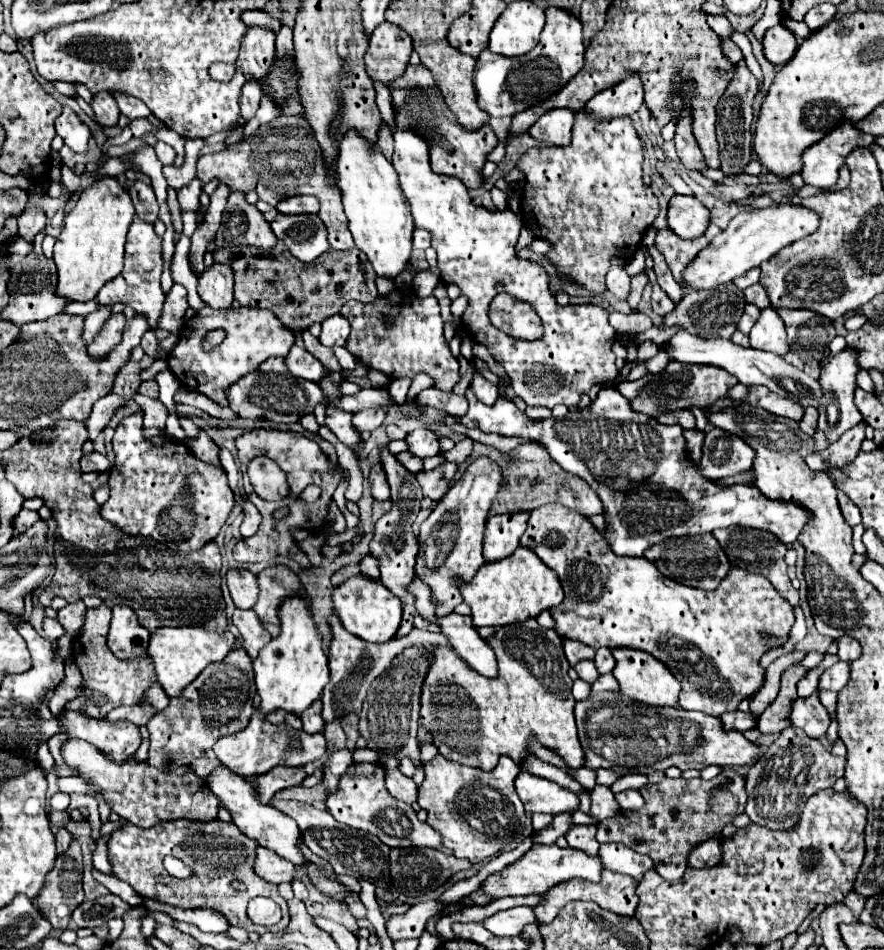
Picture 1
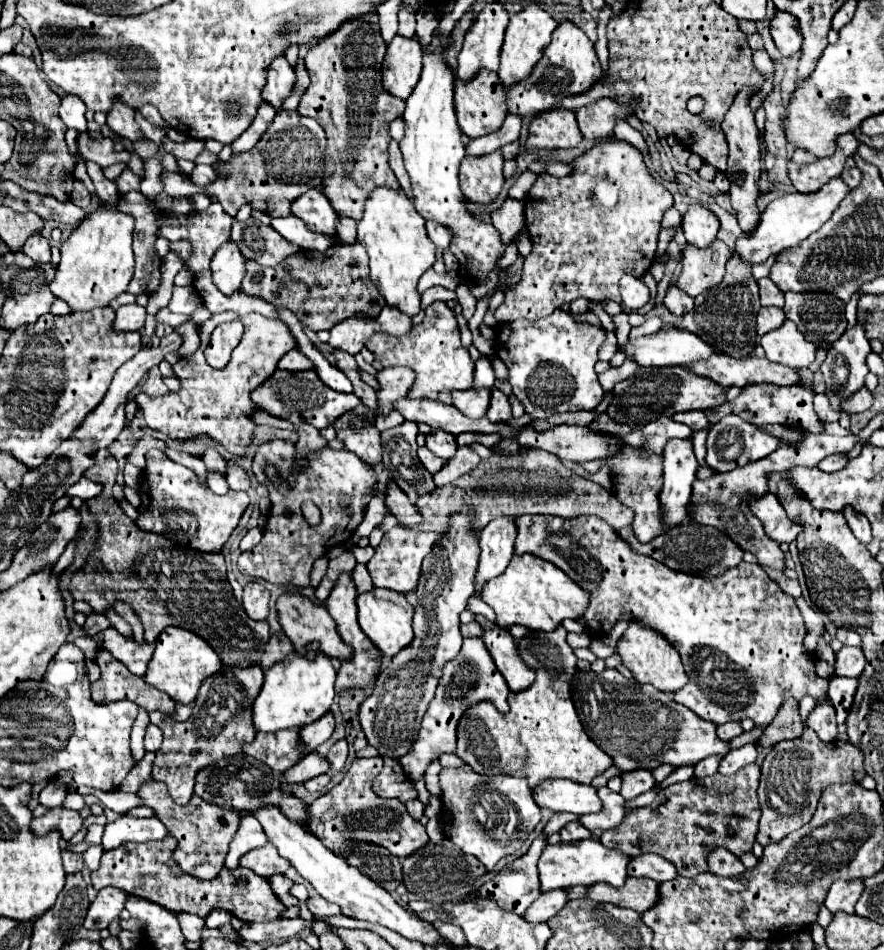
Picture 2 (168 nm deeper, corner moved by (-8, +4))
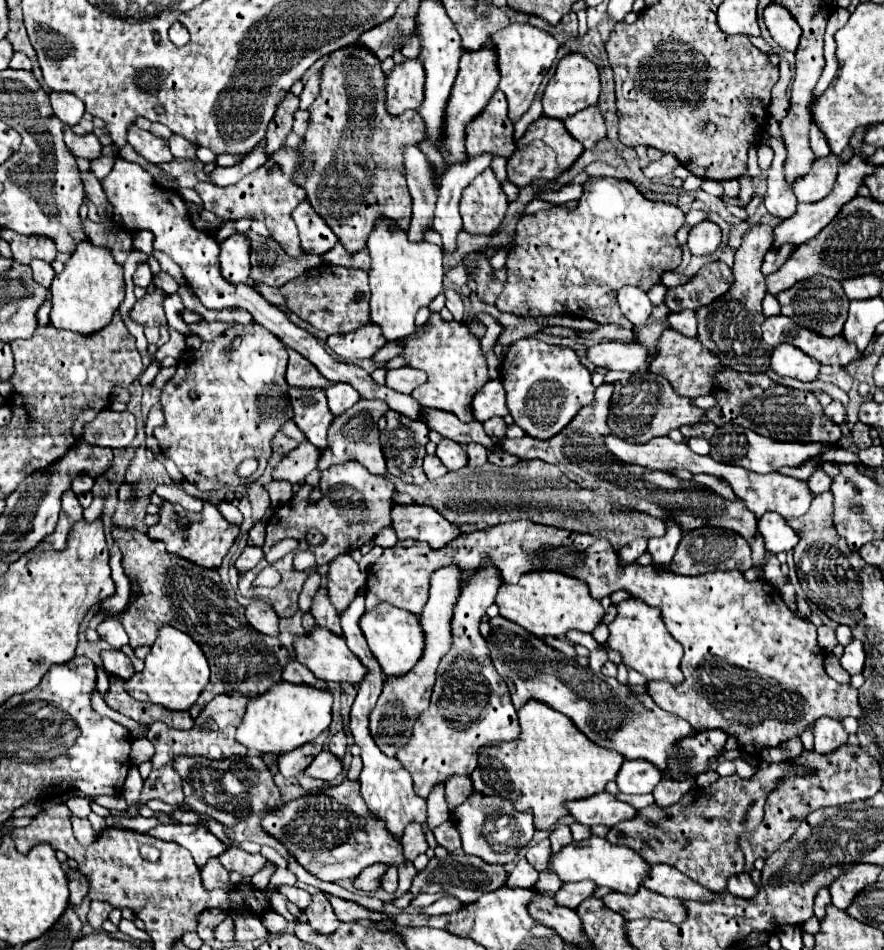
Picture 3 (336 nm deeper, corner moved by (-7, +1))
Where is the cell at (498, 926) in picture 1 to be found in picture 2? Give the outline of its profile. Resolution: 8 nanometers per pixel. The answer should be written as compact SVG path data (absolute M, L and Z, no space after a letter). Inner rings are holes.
M553 889L549 893L541 893L533 905L525 911L525 919L529 923L545 923L549 921L555 913L559 913L563 909L563 905L567 903L567 891L565 889Z

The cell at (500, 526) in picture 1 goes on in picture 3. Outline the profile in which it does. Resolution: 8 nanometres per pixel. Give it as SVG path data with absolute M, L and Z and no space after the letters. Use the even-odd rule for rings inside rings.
M486 558L462 588L452 618L452 648L442 658L436 672L430 708L418 716L410 742L396 754L402 766L410 772L416 794L422 798L428 796L436 782L444 782L450 774L470 774L476 768L476 754L480 746L512 740L520 734L508 686L496 672L488 644L478 630L488 606L494 604L500 584L500 570Z

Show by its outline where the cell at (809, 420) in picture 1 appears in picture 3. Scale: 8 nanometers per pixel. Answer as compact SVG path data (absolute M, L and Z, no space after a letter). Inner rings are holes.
M830 402L826 408L824 408L824 414L834 422L834 424L842 424L844 422L844 416L846 416L846 412L844 412L844 408L842 408L842 404L840 402Z

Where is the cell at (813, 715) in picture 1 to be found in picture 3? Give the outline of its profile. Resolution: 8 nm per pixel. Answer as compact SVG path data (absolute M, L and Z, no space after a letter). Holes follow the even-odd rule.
M818 718L814 728L814 750L824 754L824 752L832 752L836 748L840 748L840 744L846 744L848 740L848 734L844 732L842 724L838 720L832 720L832 718Z

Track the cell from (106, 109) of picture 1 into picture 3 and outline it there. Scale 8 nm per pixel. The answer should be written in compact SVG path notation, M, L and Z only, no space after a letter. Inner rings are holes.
M136 124L128 126L128 144L148 162L152 164L162 164L170 162L172 154L168 150L168 142L162 138L156 138L148 130L140 130Z

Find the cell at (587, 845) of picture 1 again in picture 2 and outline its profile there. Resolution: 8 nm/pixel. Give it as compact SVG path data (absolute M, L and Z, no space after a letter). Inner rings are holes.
M579 821L567 823L567 825L559 831L559 835L561 835L561 841L563 841L563 843L571 843L571 841L579 841L579 839L591 837L591 833L589 833Z

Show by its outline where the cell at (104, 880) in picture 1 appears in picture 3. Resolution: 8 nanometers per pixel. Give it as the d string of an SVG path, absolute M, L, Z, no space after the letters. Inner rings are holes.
M72 816L72 826L74 826L74 836L82 846L90 846L98 838L98 834L92 830L88 818Z

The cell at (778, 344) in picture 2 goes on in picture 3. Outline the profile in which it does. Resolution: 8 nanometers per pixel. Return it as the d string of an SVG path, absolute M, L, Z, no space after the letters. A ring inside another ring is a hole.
M778 344L772 350L770 366L778 376L788 376L788 378L798 378L802 382L812 382L816 380L820 362L812 360L806 352L792 344Z

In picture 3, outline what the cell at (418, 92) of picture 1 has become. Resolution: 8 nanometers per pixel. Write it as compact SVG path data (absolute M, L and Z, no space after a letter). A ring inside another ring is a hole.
M492 168L476 176L462 192L460 216L470 234L490 234L506 214L508 198Z

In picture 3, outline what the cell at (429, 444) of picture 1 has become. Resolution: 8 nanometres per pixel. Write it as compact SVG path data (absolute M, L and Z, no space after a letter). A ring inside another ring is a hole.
M442 438L440 444L436 446L436 456L442 460L442 464L448 468L448 470L460 470L466 466L466 452L460 444L448 440L448 438Z

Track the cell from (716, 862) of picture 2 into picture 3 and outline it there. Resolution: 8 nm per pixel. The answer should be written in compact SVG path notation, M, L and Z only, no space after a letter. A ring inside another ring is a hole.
M742 872L738 876L728 878L726 890L732 892L734 896L740 896L740 898L752 898L758 892L758 886L750 880L750 876L746 872Z

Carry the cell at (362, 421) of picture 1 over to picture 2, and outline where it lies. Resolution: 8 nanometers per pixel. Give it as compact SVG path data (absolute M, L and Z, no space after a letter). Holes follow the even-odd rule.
M389 367L377 373L377 381L381 383L381 391L377 391L379 397L379 413L393 411L393 403L401 397L407 397L409 389L413 387L415 375L409 367Z

